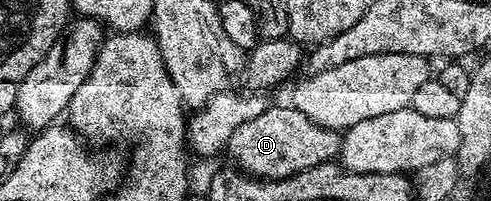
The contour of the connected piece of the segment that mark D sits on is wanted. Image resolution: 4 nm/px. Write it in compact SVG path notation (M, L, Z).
M271 104L256 119L248 119L236 127L232 139L228 139L225 152L243 173L264 181L284 179L308 167L316 167L325 161L333 161L342 152L342 138L337 129L322 129L308 115L296 111L289 104Z

